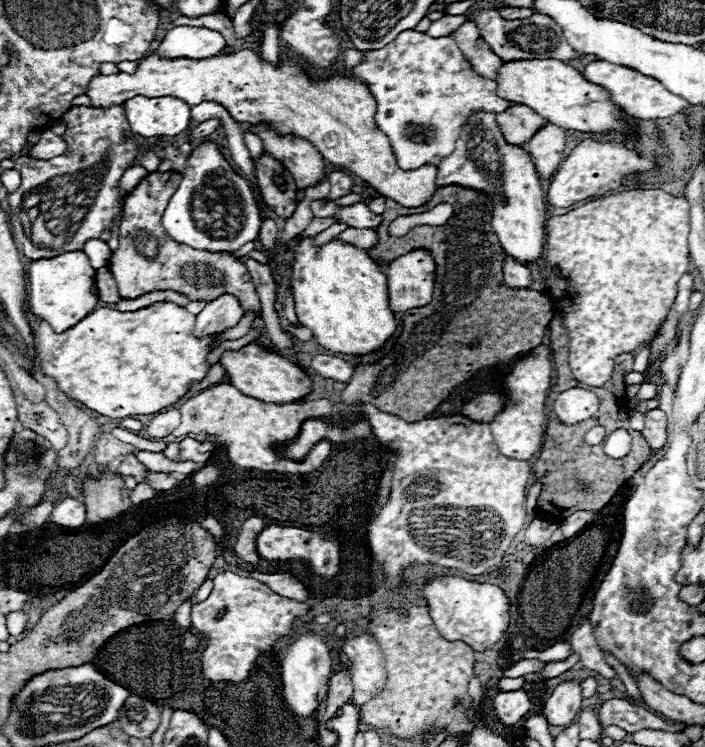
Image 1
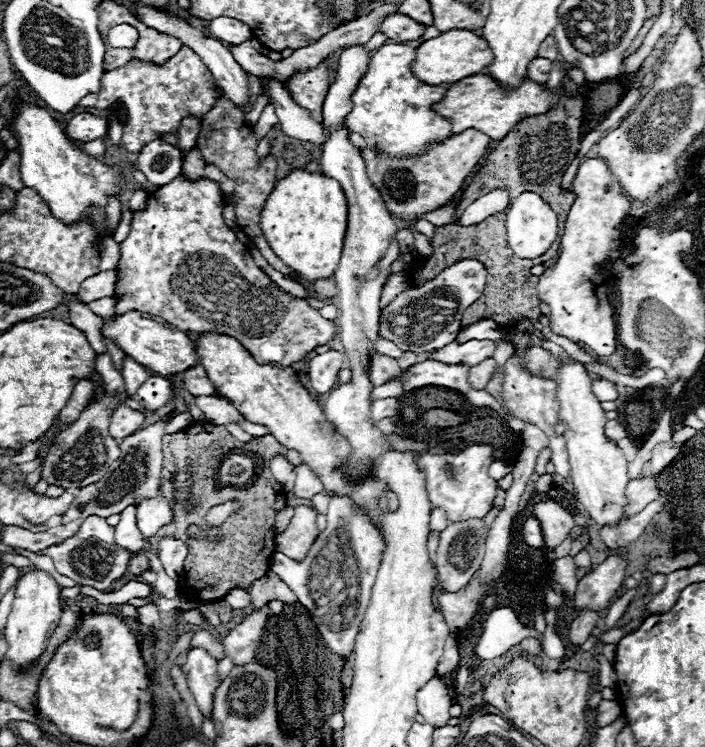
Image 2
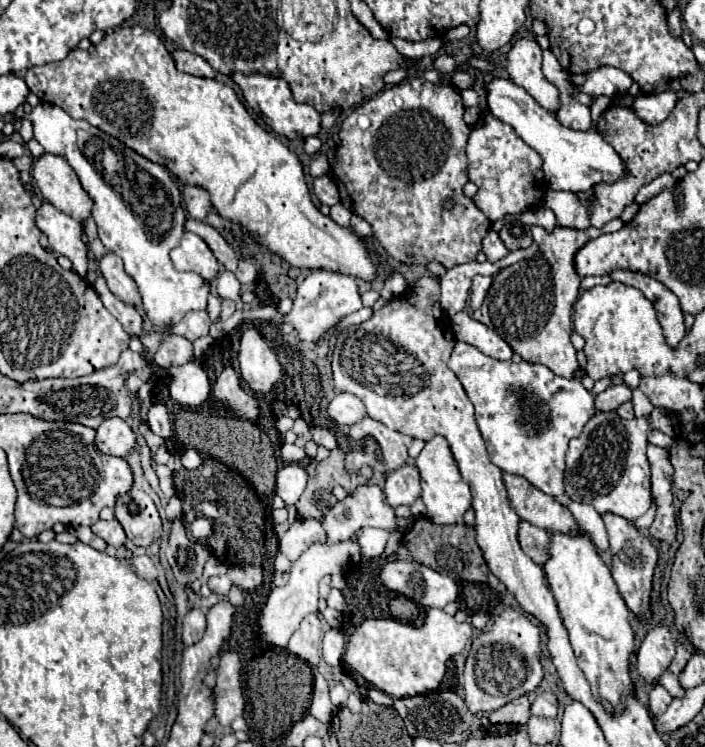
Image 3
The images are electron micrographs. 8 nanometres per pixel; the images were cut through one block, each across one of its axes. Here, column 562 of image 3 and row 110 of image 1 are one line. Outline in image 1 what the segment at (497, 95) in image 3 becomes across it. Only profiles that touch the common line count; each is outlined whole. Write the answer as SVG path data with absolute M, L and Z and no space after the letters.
M134 96L126 100L126 118L134 134L176 136L190 126L190 106L172 96Z

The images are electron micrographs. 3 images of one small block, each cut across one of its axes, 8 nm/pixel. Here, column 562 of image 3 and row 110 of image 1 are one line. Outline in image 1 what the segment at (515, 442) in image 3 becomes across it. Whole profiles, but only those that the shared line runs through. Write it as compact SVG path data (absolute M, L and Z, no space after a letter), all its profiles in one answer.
M406 30L398 34L388 46L378 50L366 50L360 64L352 68L354 76L360 78L370 94L376 100L378 112L376 112L376 124L378 128L390 138L396 162L402 170L414 170L422 164L440 164L444 156L448 156L454 150L454 142L458 138L460 126L466 122L466 118L472 112L488 110L488 112L504 112L512 106L512 102L500 98L496 94L496 82L478 76L470 66L456 42L450 36L432 38L426 32Z

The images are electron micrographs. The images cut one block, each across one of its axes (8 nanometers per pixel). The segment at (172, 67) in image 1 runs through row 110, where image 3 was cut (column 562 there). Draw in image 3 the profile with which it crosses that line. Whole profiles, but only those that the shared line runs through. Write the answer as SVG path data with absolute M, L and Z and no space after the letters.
M620 218L613 219L608 225L601 229L588 228L588 230L570 230L570 228L556 228L554 232L546 232L540 226L532 226L532 236L534 242L540 244L540 256L536 260L524 260L518 262L516 268L502 268L496 276L494 282L488 290L488 296L482 304L480 310L472 312L472 318L486 324L488 328L492 328L494 332L498 332L508 344L510 348L522 356L522 360L526 362L538 362L548 366L554 374L564 376L564 378L574 378L576 370L578 370L578 360L576 360L576 350L570 342L570 334L572 334L572 306L578 300L578 288L580 288L580 276L574 270L574 254L592 238L597 238L603 233L616 232L622 229L624 223Z

